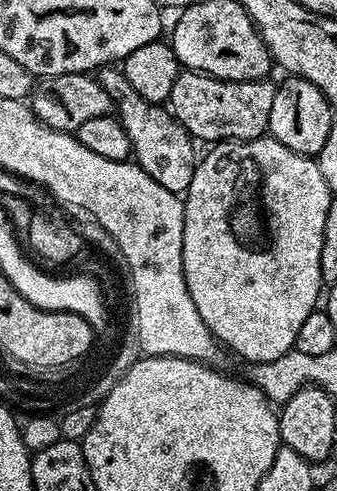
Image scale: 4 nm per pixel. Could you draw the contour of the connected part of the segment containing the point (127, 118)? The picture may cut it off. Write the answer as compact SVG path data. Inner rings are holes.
M124 74L120 77L120 95L114 101L117 118L130 137L135 162L163 188L179 195L185 194L193 179L196 164L196 145L189 132L163 104L148 102L134 92Z

